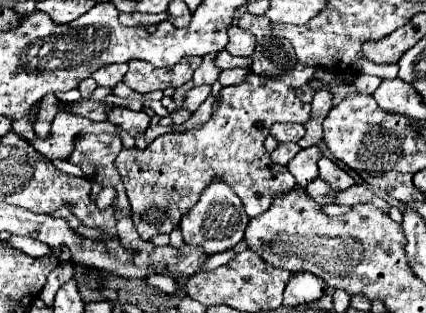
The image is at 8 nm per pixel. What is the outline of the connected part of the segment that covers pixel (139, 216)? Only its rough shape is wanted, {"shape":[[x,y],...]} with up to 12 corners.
{"shape":[[314,67],[250,73],[202,127],[124,147],[138,235],[168,235],[224,177],[248,217],[296,179],[264,141],[306,123]]}

